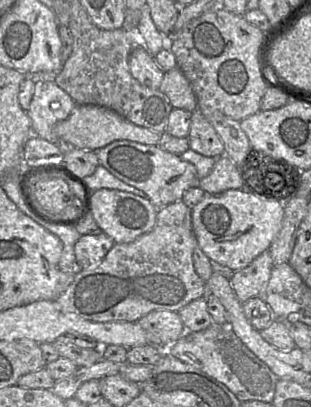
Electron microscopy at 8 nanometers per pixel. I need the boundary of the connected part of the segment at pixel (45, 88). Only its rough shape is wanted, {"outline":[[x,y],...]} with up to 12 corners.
{"outline":[[37,81],[26,111],[32,133],[59,143],[54,126],[76,105],[54,81]]}

